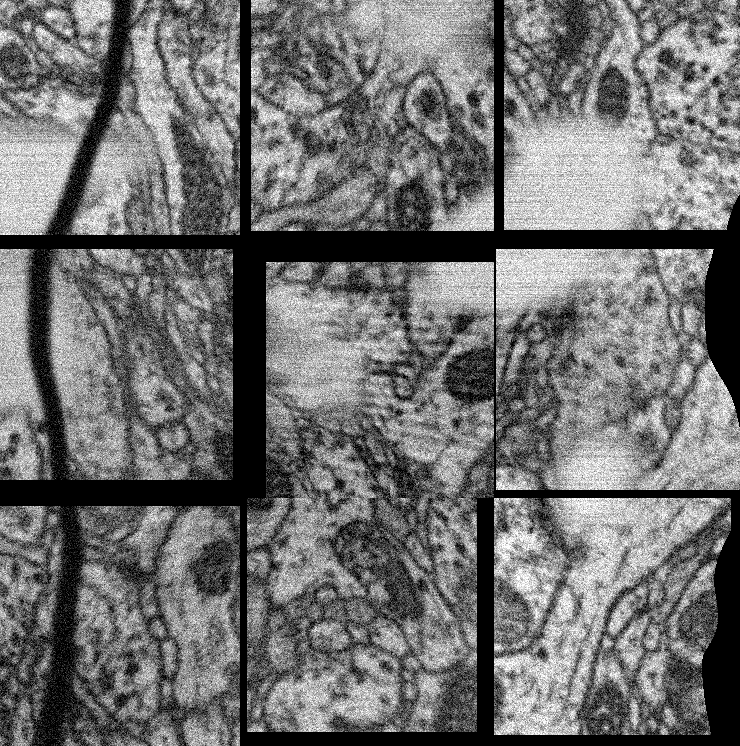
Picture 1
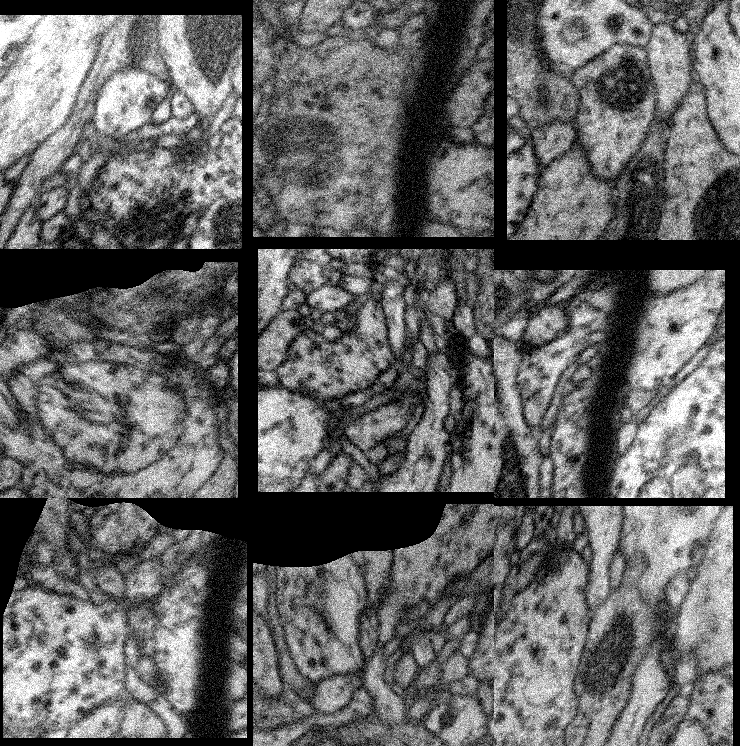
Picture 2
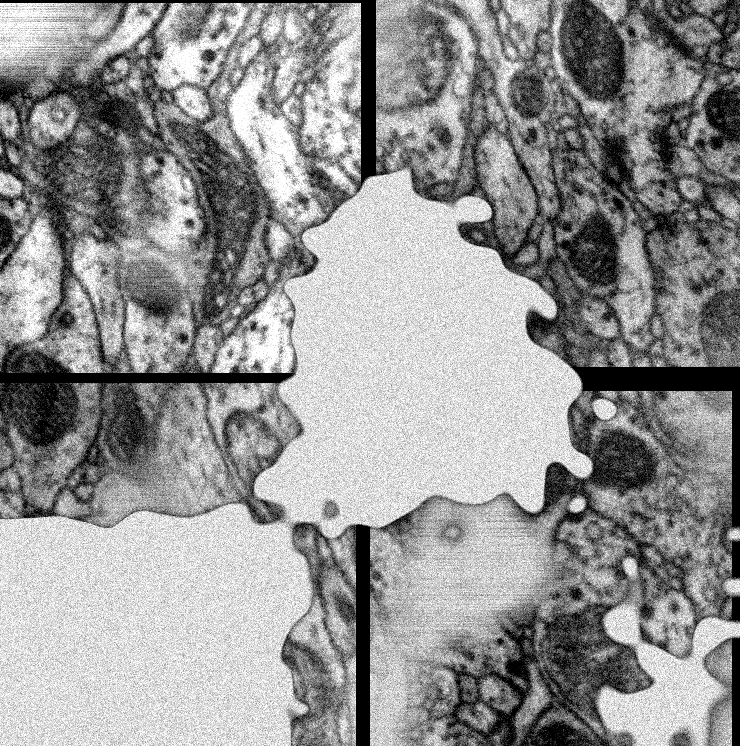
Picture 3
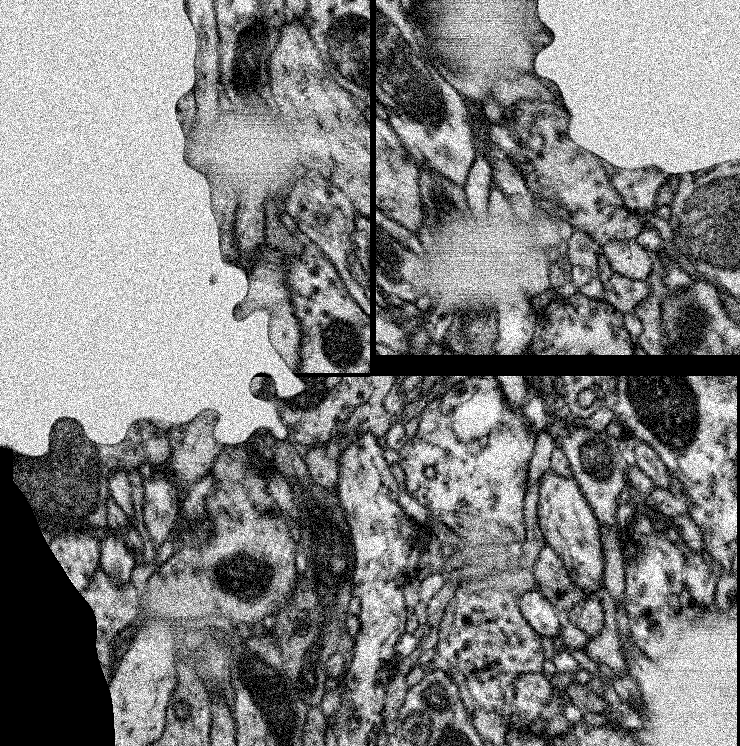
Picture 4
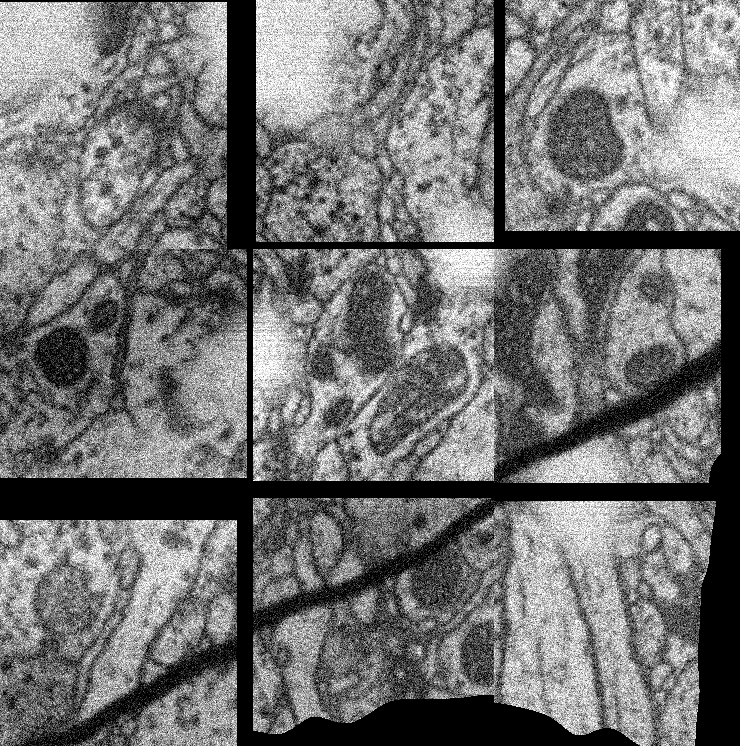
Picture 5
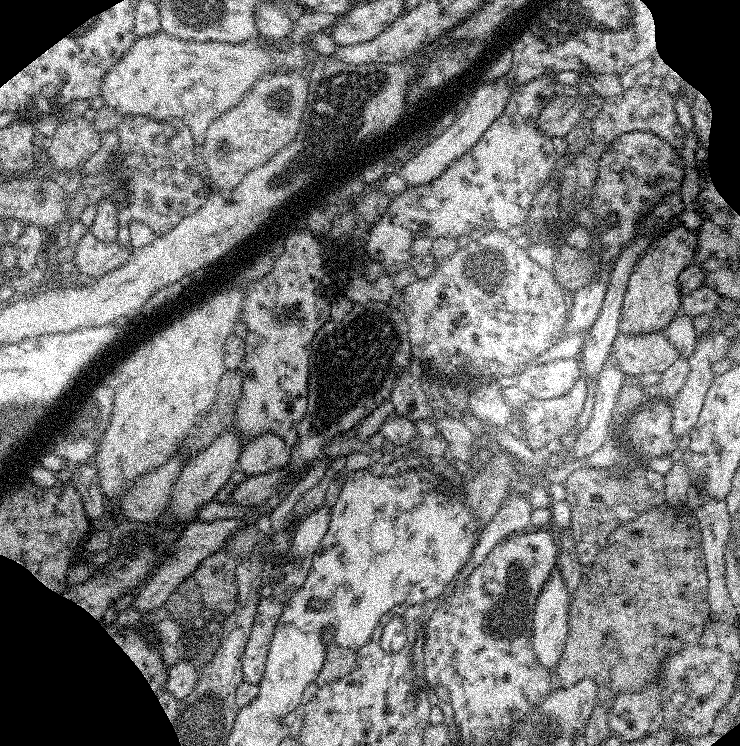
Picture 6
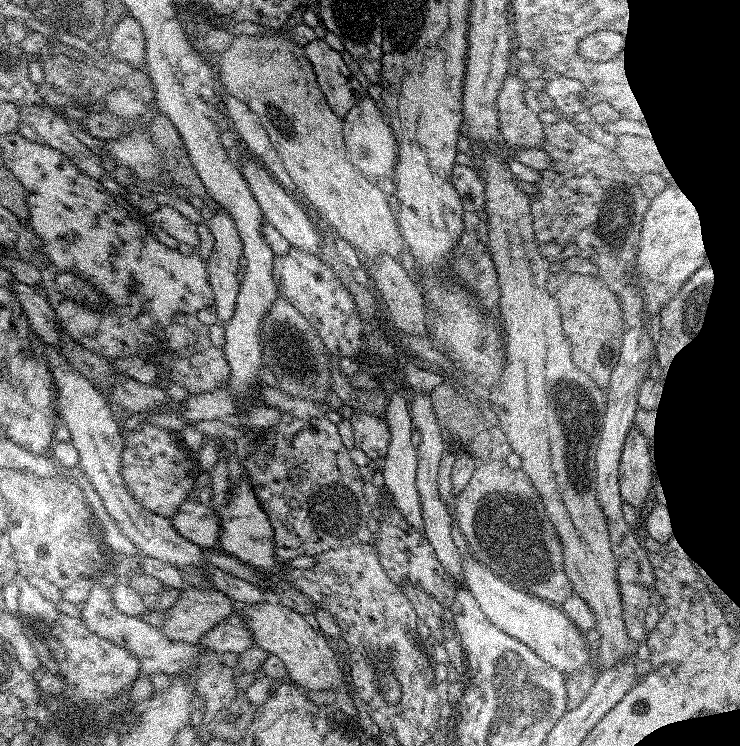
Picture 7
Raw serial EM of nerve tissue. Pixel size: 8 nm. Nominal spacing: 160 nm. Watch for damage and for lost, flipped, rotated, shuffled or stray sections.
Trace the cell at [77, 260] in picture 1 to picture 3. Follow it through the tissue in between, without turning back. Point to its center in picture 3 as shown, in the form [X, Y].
[208, 339]

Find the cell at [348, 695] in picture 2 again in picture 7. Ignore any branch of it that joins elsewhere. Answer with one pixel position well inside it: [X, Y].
[437, 522]

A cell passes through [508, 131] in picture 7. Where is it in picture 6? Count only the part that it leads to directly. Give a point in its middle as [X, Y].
[93, 258]

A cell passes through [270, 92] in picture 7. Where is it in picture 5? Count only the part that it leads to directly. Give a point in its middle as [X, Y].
[480, 460]

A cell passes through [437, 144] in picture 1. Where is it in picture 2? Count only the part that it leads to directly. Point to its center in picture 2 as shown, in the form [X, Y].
[5, 475]

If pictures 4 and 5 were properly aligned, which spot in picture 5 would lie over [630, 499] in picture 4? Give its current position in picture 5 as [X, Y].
[156, 85]

